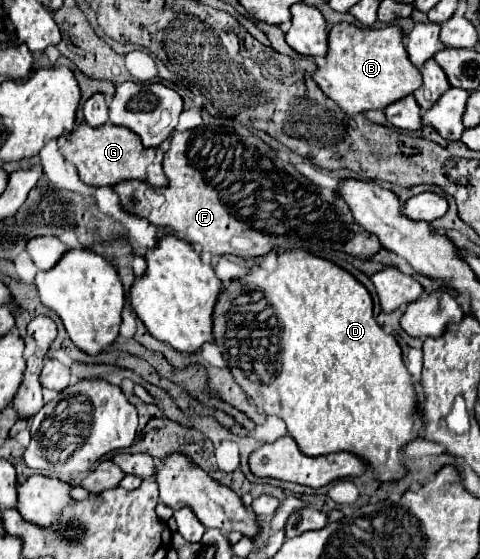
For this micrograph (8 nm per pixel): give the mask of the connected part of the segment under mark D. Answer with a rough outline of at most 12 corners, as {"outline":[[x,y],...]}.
{"outline":[[308,251],[224,285],[214,341],[310,457],[404,475],[416,387]]}

